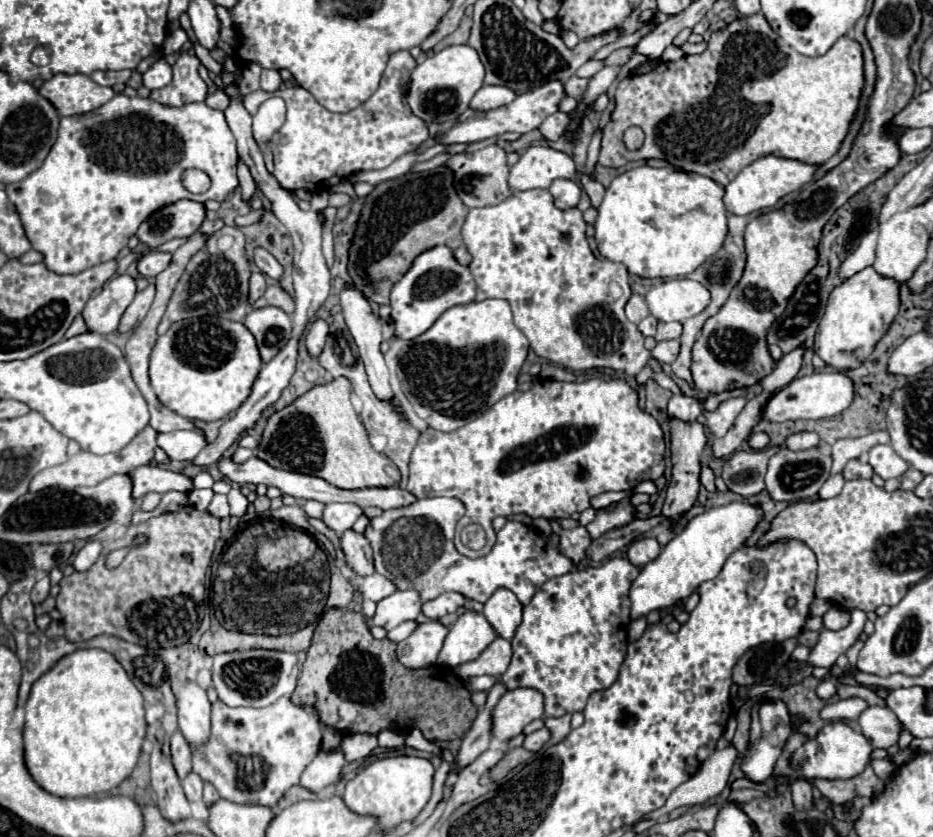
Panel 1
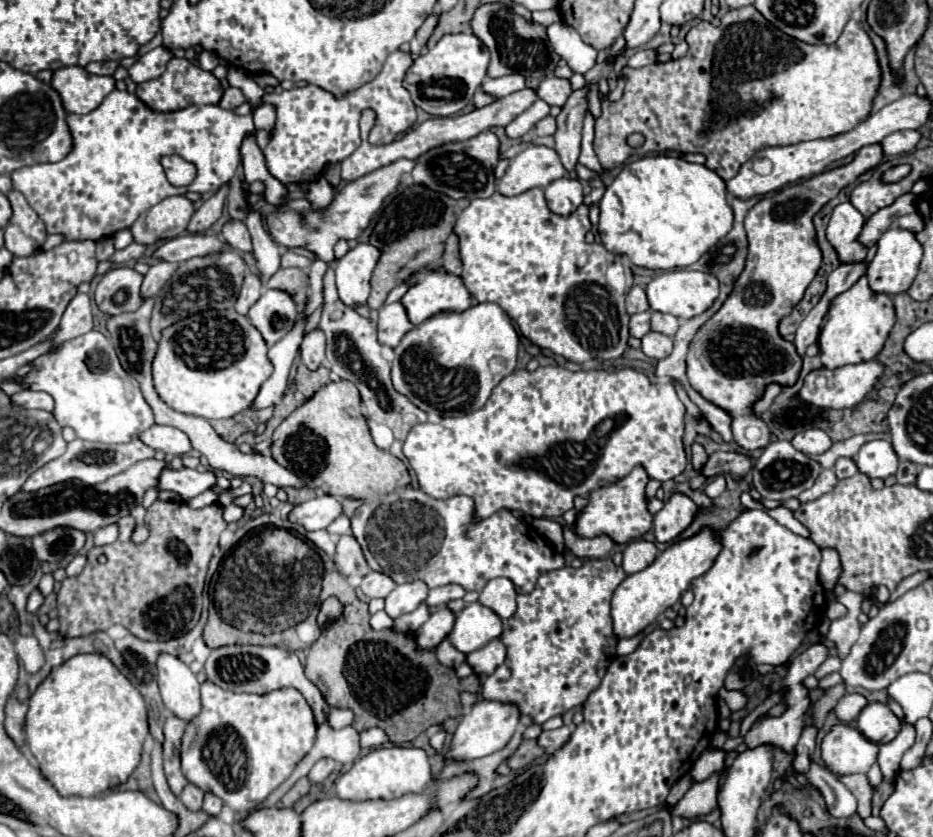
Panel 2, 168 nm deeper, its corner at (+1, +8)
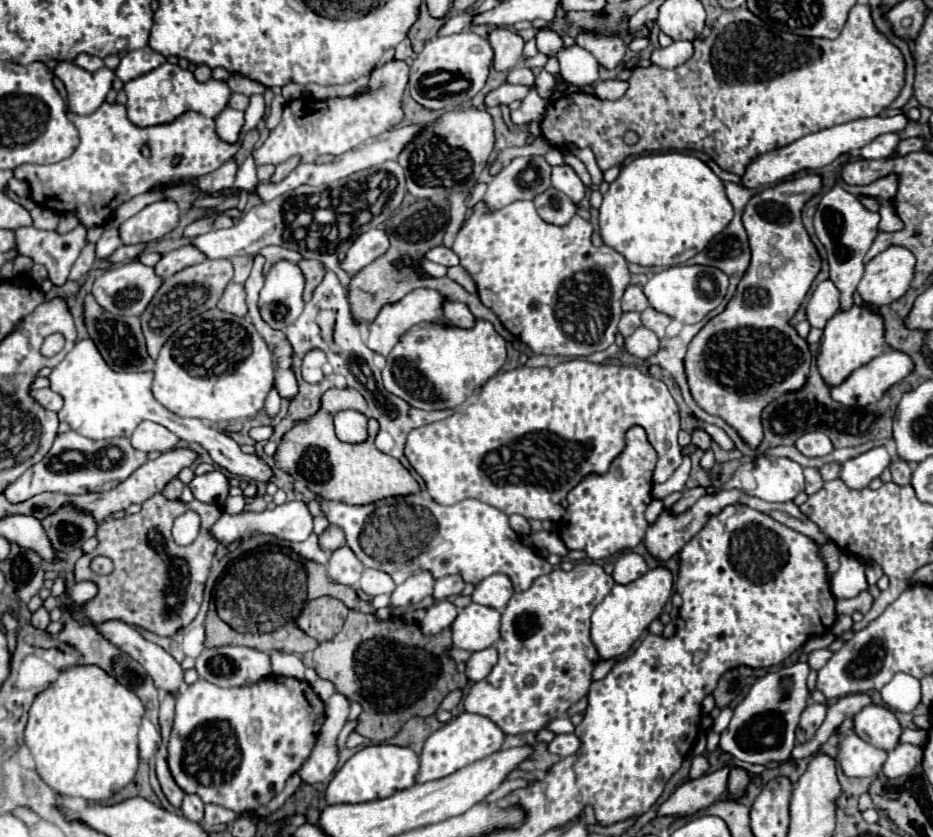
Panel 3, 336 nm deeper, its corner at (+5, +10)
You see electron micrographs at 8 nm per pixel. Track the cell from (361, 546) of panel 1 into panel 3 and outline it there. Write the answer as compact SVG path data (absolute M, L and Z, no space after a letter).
M342 546L332 552L328 562L328 578L332 578L338 584L352 586L360 580L364 572L362 562L354 556L354 552L348 546Z

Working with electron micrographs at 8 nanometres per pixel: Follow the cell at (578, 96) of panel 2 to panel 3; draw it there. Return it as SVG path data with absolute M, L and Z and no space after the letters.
M556 166L552 170L552 186L556 190L564 192L574 204L580 204L580 200L584 198L584 192L586 192L586 186L582 184L578 174L570 166Z

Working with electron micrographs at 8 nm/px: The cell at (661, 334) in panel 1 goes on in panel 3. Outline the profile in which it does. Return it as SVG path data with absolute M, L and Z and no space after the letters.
M646 308L642 312L642 326L650 328L658 338L664 338L664 330L668 324L670 324L670 318L666 314L656 312L654 308Z

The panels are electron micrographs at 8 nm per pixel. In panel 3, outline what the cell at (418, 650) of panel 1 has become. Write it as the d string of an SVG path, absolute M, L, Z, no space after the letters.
M450 600L434 602L434 606L426 612L426 616L422 620L422 632L426 636L438 634L444 628L448 628L454 622L456 616L458 616L458 610L456 610L456 606Z

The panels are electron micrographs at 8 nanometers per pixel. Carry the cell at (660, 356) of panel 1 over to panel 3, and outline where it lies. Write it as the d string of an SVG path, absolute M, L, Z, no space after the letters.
M640 326L638 330L634 330L634 334L630 334L626 338L624 348L626 348L628 354L646 360L646 358L654 356L660 350L660 340L658 340L658 336L652 330Z

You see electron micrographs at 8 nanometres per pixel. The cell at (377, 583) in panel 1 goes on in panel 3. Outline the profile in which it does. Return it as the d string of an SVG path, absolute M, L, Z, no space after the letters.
M368 568L368 570L364 570L364 574L362 574L362 578L360 578L360 586L362 586L362 590L366 592L366 594L370 594L370 596L378 596L378 594L390 594L390 592L394 592L394 582L392 582L392 578L386 574L386 572L382 572L382 570L372 570L372 568Z

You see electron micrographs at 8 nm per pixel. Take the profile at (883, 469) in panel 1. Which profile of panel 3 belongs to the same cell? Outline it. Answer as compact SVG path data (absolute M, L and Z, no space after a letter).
M882 446L872 448L866 454L860 454L858 458L844 462L840 470L840 480L850 490L860 490L860 488L866 488L876 476L880 476L888 464L890 464L890 456L886 448Z

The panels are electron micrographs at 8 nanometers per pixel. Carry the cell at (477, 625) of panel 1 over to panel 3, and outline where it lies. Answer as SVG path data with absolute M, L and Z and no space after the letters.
M472 602L458 612L450 628L456 648L478 652L494 646L494 642L500 638L500 612Z

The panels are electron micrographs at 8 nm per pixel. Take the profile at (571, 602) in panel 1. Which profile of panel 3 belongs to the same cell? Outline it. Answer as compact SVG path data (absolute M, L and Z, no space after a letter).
M578 562L570 572L556 568L536 578L526 592L512 594L501 615L500 640L496 642L498 664L484 680L472 684L464 698L464 710L490 718L506 736L536 734L550 720L566 716L566 710L590 690L592 670L598 664L598 654L590 640L590 614L612 586L612 576L608 576L600 564Z

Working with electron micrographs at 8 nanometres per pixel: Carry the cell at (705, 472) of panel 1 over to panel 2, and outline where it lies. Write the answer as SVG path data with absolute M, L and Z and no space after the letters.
M694 442L692 444L692 466L694 466L694 470L702 470L704 468L704 464L708 462L708 454L706 454L706 450L698 444L698 442Z

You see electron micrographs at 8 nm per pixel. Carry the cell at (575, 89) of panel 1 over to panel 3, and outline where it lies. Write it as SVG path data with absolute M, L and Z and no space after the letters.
M502 84L500 88L496 88L494 92L490 92L486 96L486 106L500 106L500 104L510 104L514 100L522 100L528 94L526 86L514 86L514 84Z

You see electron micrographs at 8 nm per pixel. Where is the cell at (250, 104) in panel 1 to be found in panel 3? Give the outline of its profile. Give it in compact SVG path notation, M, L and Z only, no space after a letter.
M390 60L386 66L376 68L370 76L368 94L362 94L358 98L330 98L322 100L324 110L322 112L310 112L304 118L296 118L290 110L290 106L284 108L282 122L270 132L268 140L252 152L256 164L280 164L288 160L290 156L302 156L302 162L314 162L320 154L332 154L340 156L358 144L362 144L366 138L382 134L386 130L392 130L402 122L402 92L408 84L408 66L400 60Z

